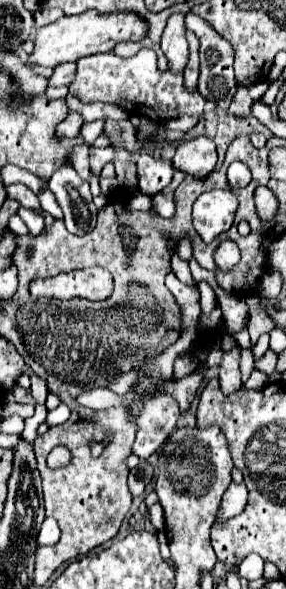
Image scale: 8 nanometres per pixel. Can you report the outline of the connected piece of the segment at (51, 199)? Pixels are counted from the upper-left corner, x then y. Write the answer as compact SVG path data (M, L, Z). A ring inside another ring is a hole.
M43 181L43 191L39 193L39 203L41 203L41 209L43 209L43 211L47 211L47 213L51 213L53 217L63 217L63 213L61 213L61 209L59 209L59 205L57 205L55 195L53 195L53 193L51 193L51 189L47 187L47 181Z

